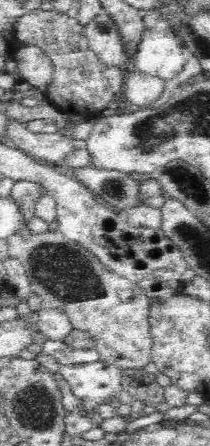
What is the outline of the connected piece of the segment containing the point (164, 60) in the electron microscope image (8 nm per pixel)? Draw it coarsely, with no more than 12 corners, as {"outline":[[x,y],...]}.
{"outline":[[146,29],[131,68],[168,81],[187,64],[181,41]]}

